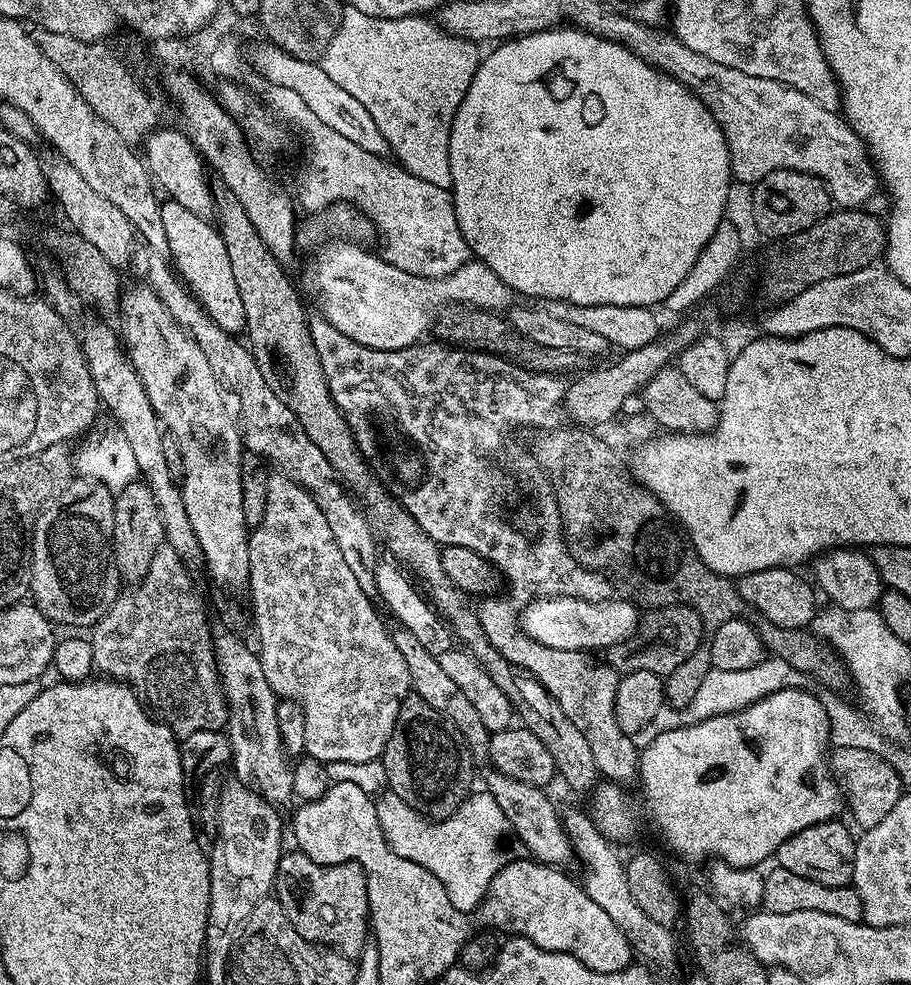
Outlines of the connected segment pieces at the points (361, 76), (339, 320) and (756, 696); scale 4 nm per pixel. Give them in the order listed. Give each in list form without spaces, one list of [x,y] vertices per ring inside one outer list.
[[[344,8],[338,30],[318,62],[332,81],[338,82],[342,90],[347,90],[366,106],[378,130],[382,130],[382,138],[386,138],[391,155],[396,155],[394,160],[399,167],[414,178],[451,189],[450,126],[482,59],[482,52],[476,48],[479,47],[473,41],[451,36],[431,19],[422,16],[379,20],[353,8]]]
[[[340,238],[335,242],[328,242],[315,253],[316,261],[312,264],[312,288],[316,291],[316,304],[320,307],[319,315],[334,326],[346,338],[354,338],[362,346],[370,346],[374,350],[398,350],[409,348],[412,344],[419,344],[425,339],[424,336],[432,328],[436,315],[443,310],[447,304],[469,304],[469,309],[488,312],[491,314],[504,314],[513,307],[514,293],[506,286],[480,260],[472,258],[464,266],[455,270],[444,278],[416,277],[392,266],[384,260],[383,255],[367,252],[359,248],[359,243],[349,242]]]
[[[765,658],[758,666],[750,666],[750,670],[718,670],[709,667],[701,675],[698,694],[684,708],[665,706],[654,714],[654,722],[646,726],[638,734],[641,741],[653,740],[658,734],[675,728],[685,728],[687,724],[697,724],[711,716],[725,716],[731,712],[741,712],[754,702],[766,698],[783,688],[795,688],[801,683],[801,673],[793,670],[789,664],[775,658]]]

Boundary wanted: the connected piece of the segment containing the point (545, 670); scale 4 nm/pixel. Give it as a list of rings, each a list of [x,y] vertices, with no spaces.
[[[488,596],[475,605],[474,611],[490,646],[519,668],[525,668],[536,681],[545,688],[558,706],[562,706],[562,714],[582,730],[586,742],[594,753],[596,771],[605,781],[621,786],[635,781],[640,767],[640,752],[633,737],[627,736],[618,726],[616,717],[616,695],[620,685],[621,673],[611,663],[599,664],[591,655],[581,652],[563,652],[561,649],[551,649],[527,635],[521,627],[521,622],[513,619],[510,610],[504,603],[498,602],[498,597]]]

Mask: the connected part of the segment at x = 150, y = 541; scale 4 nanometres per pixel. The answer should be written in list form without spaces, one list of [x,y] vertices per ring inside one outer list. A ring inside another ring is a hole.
[[[137,478],[130,486],[114,496],[114,526],[112,527],[112,559],[124,582],[138,582],[150,570],[154,554],[164,543],[164,527],[160,507],[154,502],[154,494],[143,479]]]

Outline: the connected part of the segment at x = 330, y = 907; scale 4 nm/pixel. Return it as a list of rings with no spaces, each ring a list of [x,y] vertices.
[[[299,850],[285,851],[280,858],[274,885],[275,899],[284,907],[286,918],[311,944],[331,946],[349,958],[359,957],[370,936],[368,879],[360,864],[321,864]]]

